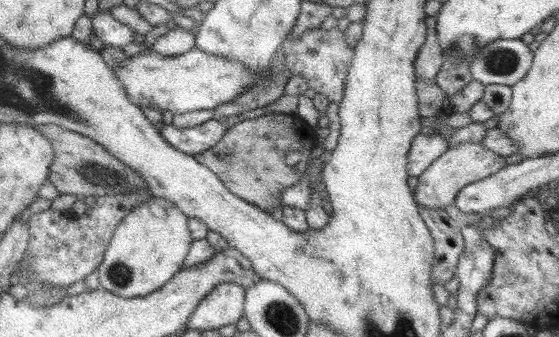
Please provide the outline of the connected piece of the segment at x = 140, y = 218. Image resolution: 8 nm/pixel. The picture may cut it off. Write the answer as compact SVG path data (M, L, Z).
M152 196L129 211L115 226L97 266L98 287L129 299L147 295L167 283L180 270L192 242L187 220L171 203Z

